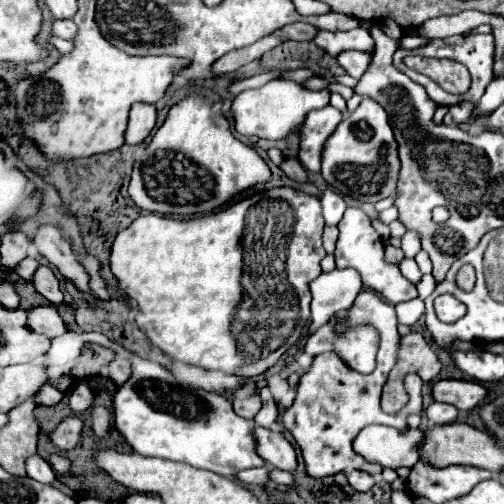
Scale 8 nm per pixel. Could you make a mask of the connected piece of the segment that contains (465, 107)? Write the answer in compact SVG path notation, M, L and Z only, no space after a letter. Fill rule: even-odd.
M462 102L462 104L456 104L456 106L450 106L450 114L456 122L468 122L470 114L472 114L472 104Z

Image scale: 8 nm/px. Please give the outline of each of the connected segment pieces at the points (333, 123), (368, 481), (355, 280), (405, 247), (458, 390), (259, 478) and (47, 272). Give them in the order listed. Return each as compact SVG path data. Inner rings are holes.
M332 106L314 110L306 116L306 122L302 126L302 136L300 136L300 152L298 152L298 158L306 170L320 172L322 148L328 136L340 124L340 120L342 114Z
M350 470L348 474L348 482L354 490L358 492L368 492L374 486L374 478L368 472L360 472L360 470Z
M352 268L344 270L332 270L332 272L322 272L316 280L310 282L310 292L312 292L312 326L310 326L307 336L295 345L295 353L303 350L310 334L320 328L332 314L340 310L350 310L354 298L360 294L362 282L360 274L354 274Z
M408 230L404 236L402 236L402 252L406 258L414 258L418 252L420 252L420 234L414 232L414 230Z
M440 380L434 384L434 400L456 406L458 410L472 410L482 404L488 396L488 390L478 382L466 380Z
M264 464L264 466L260 466L260 468L244 470L244 472L236 474L236 478L238 478L240 482L244 482L244 484L250 484L250 482L256 482L256 484L268 484L268 482L270 482L268 474L270 474L270 466Z
M40 266L32 278L34 288L54 306L64 302L64 294L60 290L60 280L56 278L56 274L48 268L48 266Z

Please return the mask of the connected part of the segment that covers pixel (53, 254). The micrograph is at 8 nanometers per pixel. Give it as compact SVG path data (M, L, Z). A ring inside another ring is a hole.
M40 226L34 238L34 244L42 256L46 256L58 270L60 274L70 280L80 292L92 294L90 290L90 274L86 268L76 260L70 242L60 236L60 232L54 226Z

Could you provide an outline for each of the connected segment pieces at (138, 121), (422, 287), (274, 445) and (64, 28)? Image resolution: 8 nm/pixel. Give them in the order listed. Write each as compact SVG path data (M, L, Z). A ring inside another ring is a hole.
M136 102L132 106L132 110L130 110L126 142L128 144L140 144L150 134L154 124L156 124L156 106L154 104Z
M424 274L422 280L416 284L416 288L418 288L418 294L420 294L422 300L428 298L428 296L434 292L434 288L436 288L436 280L434 280L434 276L432 276L432 274Z
M256 428L256 450L268 464L276 466L278 470L294 472L298 466L294 446L278 432Z
M54 20L54 26L52 26L54 34L64 38L64 40L72 40L76 36L76 30L78 26L74 24L74 20Z

